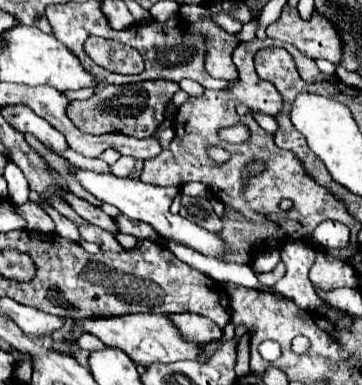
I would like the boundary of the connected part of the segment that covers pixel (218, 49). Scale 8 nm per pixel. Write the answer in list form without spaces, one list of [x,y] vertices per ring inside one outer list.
[[[201,19],[192,23],[187,30],[211,36],[211,42],[207,44],[207,58],[205,58],[207,72],[213,78],[223,78],[227,82],[235,82],[237,68],[231,60],[231,54],[235,50],[235,36],[229,36],[223,28],[209,19]]]

